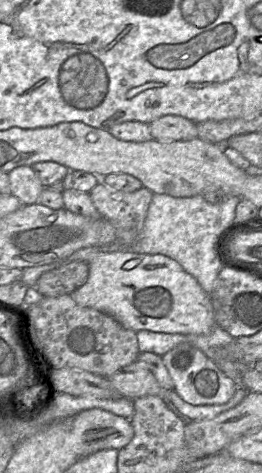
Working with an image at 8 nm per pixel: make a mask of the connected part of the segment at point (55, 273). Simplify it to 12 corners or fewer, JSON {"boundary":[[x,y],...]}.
{"boundary":[[73,261],[43,273],[44,297],[71,295],[86,283],[88,263]]}

